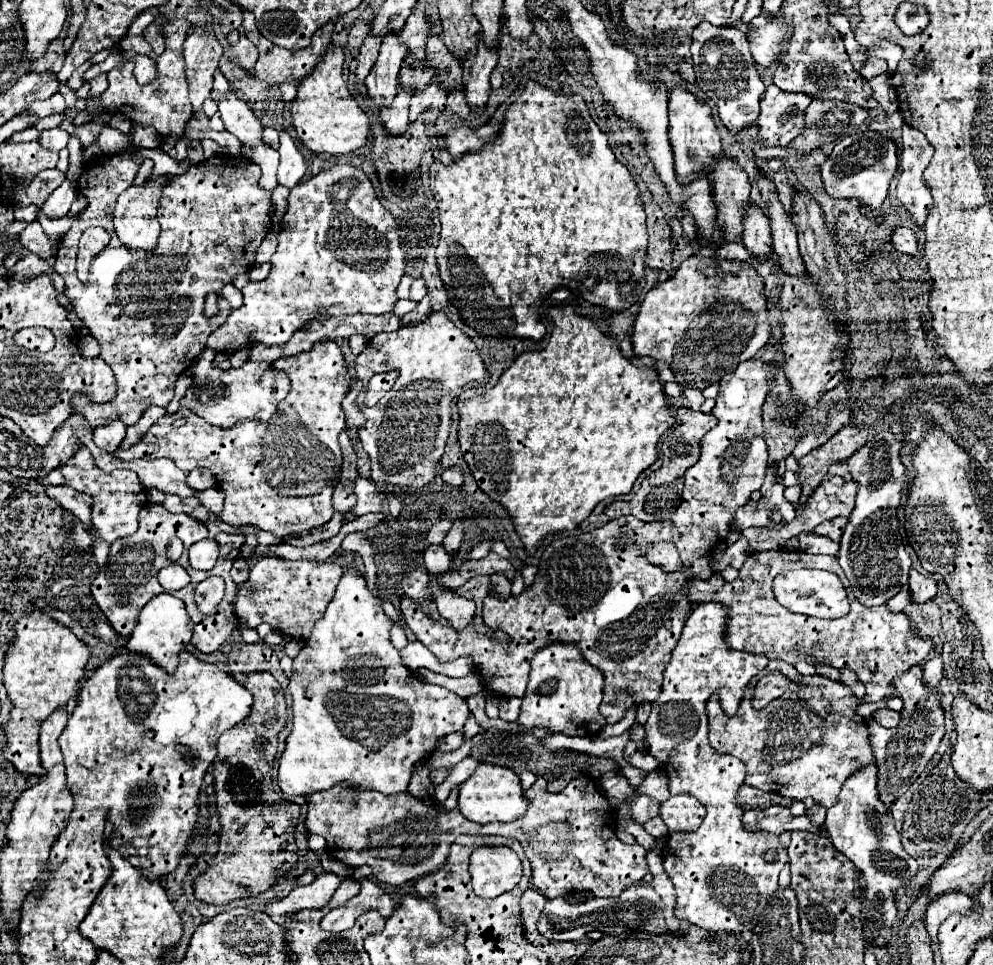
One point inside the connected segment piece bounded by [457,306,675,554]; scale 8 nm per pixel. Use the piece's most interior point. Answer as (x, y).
(565, 427)

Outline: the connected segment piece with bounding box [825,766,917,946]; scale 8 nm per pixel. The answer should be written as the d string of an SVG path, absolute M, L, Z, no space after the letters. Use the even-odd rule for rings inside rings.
M865 766L841 788L839 802L827 810L825 830L831 840L831 844L845 854L855 868L859 868L863 880L865 880L865 932L869 936L871 944L887 944L893 936L893 926L897 920L897 898L895 892L903 884L911 882L911 876L917 874L917 864L911 856L905 854L901 846L901 836L895 830L893 816L885 810L885 804L879 800L877 790L877 768Z

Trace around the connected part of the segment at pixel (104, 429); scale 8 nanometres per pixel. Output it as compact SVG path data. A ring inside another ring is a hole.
M111 420L93 430L93 442L103 448L105 452L115 452L125 438L127 426L121 420Z

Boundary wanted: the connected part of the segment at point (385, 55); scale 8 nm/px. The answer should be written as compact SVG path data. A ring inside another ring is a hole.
M399 32L387 34L381 42L379 58L373 70L369 72L369 76L365 78L367 92L379 108L391 106L397 94L397 76L405 56L407 56L407 50L405 50L405 44L399 40Z

